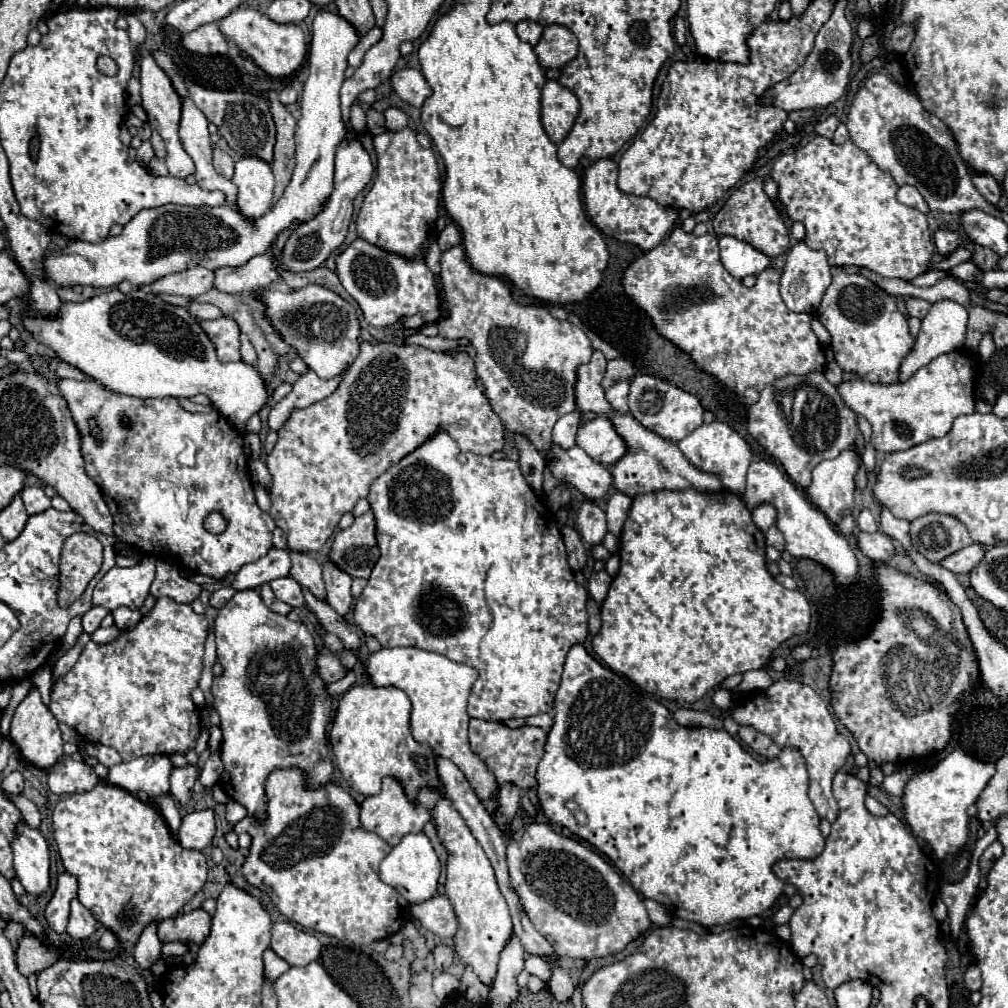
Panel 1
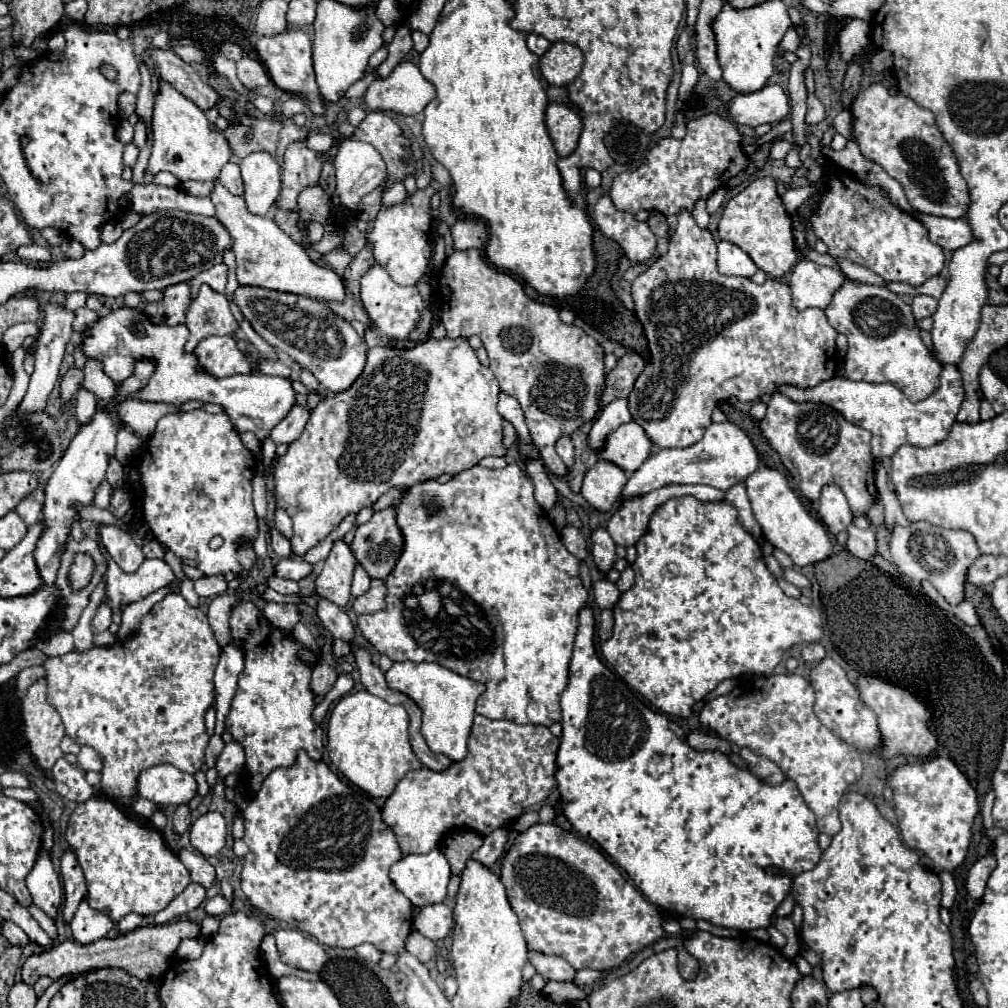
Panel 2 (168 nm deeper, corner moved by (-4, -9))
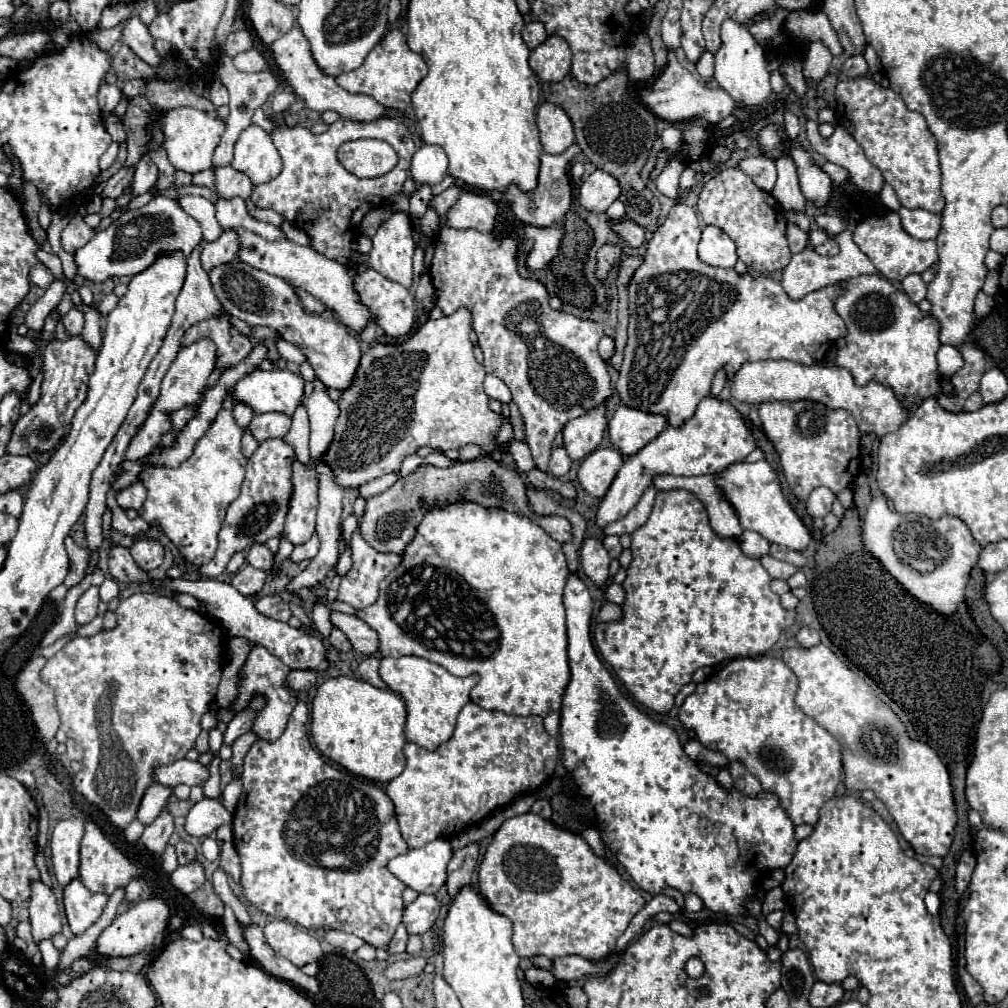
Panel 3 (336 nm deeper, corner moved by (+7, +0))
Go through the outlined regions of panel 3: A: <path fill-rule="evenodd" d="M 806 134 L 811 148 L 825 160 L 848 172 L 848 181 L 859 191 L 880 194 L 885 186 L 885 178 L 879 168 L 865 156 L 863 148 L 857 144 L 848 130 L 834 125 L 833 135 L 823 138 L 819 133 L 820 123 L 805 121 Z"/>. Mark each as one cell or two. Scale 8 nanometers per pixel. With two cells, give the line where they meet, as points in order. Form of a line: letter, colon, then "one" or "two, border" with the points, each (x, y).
A: one

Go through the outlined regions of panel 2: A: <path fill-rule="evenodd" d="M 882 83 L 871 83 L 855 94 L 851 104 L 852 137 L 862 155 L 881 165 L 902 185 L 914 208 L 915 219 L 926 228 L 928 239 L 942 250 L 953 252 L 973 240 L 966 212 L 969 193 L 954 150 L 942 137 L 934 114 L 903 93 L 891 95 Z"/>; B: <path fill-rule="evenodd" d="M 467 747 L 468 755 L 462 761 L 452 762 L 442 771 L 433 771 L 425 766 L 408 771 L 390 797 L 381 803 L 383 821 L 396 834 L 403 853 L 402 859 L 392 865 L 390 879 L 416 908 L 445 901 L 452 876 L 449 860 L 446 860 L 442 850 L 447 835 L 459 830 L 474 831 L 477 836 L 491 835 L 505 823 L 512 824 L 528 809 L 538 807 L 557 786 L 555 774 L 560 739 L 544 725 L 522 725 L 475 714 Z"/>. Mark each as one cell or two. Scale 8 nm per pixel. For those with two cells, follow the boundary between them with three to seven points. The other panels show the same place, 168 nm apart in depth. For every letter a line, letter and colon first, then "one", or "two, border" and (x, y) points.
A: two, border (916, 213), (921, 212), (952, 218), (964, 218)
B: two, border (441, 847), (439, 846), (424, 853), (411, 853), (403, 856)

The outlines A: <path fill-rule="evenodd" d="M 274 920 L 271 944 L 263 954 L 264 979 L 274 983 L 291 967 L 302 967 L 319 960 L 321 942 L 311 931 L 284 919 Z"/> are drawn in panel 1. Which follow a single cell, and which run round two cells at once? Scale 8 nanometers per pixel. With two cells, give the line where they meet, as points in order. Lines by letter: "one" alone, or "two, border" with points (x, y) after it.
A: two, border (269, 949), (274, 951), (290, 967)

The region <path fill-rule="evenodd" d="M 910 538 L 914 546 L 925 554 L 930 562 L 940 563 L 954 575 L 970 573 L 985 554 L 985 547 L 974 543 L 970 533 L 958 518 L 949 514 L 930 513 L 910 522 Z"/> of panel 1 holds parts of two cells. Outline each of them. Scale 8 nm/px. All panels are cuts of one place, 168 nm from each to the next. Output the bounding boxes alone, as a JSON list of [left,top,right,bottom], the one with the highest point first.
[[910,513,974,563],[939,543,985,575]]

